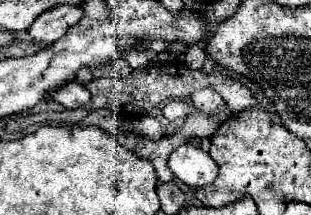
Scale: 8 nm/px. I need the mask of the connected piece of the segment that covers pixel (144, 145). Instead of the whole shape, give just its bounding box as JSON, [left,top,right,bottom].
[121,133,191,185]

